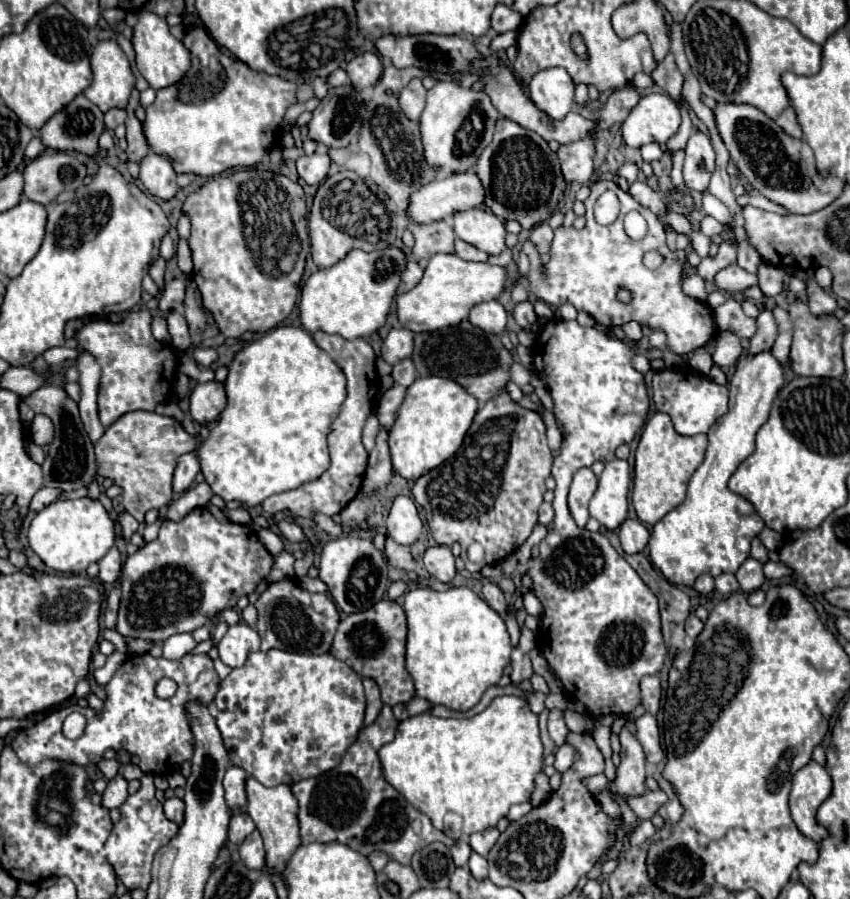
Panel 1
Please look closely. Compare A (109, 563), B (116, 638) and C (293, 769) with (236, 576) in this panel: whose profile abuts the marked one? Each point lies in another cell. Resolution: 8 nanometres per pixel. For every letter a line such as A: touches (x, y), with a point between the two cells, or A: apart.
A: touches (122, 568)
B: touches (120, 633)
C: apart

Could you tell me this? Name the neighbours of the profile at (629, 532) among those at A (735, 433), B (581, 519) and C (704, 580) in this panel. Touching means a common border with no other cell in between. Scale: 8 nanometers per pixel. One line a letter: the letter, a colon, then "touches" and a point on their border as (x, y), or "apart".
A: touches (650, 536)
B: apart
C: apart

